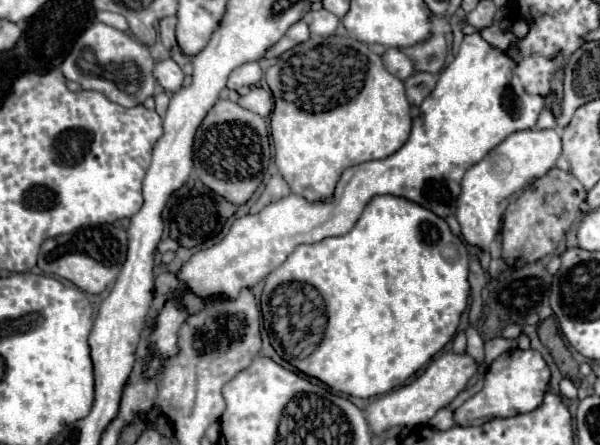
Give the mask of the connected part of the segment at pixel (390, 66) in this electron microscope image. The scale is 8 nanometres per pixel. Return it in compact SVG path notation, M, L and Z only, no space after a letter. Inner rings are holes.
M388 48L384 54L382 54L382 62L384 62L384 68L398 76L400 80L406 80L410 74L414 74L414 66L410 62L408 56L404 56L400 50L396 48Z

